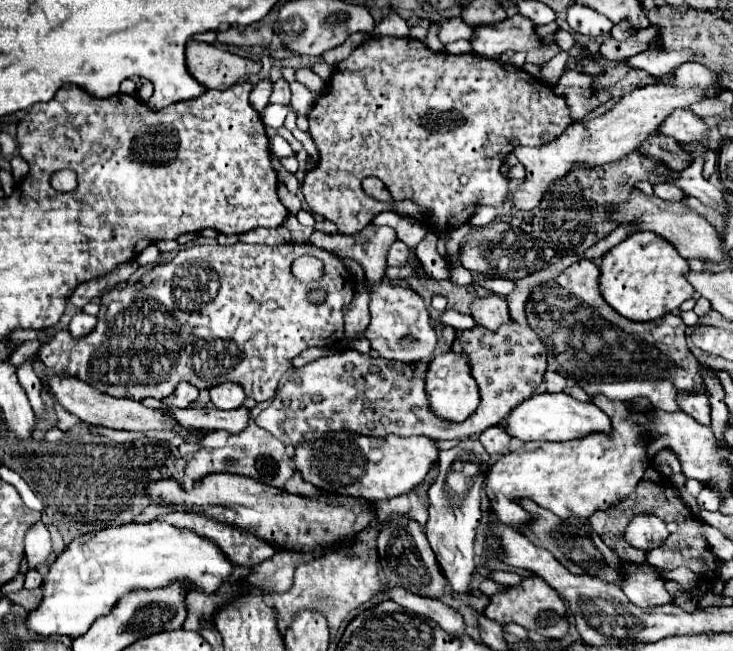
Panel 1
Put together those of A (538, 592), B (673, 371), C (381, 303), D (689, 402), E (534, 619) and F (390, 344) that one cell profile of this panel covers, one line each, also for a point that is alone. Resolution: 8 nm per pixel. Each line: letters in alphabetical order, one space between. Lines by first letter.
A E
B
C F
D

